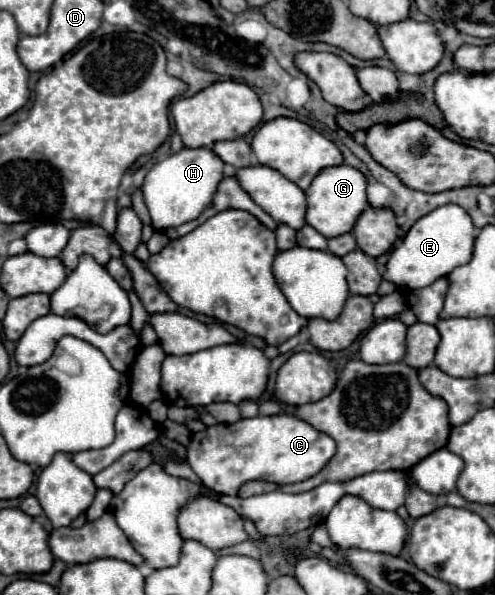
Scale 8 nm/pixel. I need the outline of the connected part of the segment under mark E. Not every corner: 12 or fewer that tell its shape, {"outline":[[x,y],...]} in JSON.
{"outline":[[439,206],[389,252],[383,278],[425,288],[469,262],[475,226]]}

